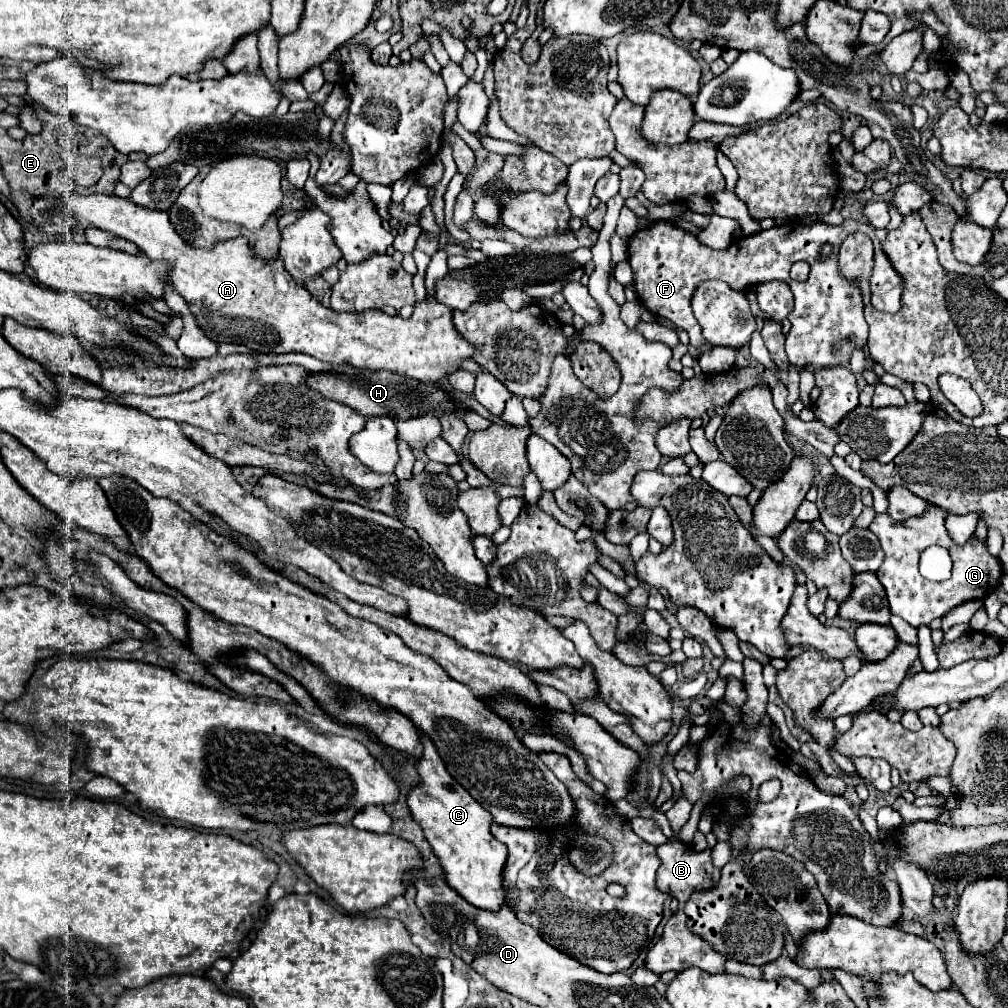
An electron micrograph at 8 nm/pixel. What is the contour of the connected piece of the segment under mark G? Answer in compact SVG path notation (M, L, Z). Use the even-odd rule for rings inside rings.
M929 505L923 515L909 517L905 521L893 521L887 513L877 515L869 525L869 531L877 535L881 547L885 551L885 561L881 569L877 569L877 577L887 591L887 599L891 605L891 613L903 617L909 625L929 625L933 619L943 617L953 607L971 601L971 599L985 599L999 587L999 579L1003 575L1001 563L987 551L987 543L971 537L965 545L955 545L945 529L945 519L949 513L937 505ZM929 545L941 545L949 551L953 559L953 575L947 581L933 583L921 577L919 573L919 555Z

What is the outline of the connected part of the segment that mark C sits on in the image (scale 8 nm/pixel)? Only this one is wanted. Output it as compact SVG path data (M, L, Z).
M423 735L423 757L417 759L417 771L421 783L411 789L407 803L413 819L421 825L425 839L433 847L441 867L445 869L447 885L453 887L465 901L477 905L485 911L497 911L507 907L505 887L503 887L503 869L507 861L507 847L497 841L491 833L493 819L481 805L463 789L445 769L443 759L439 757L433 741Z

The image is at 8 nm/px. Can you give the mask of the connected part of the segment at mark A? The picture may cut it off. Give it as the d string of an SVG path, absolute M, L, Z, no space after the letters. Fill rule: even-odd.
M73 193L65 197L63 203L73 213L75 221L81 227L93 225L93 227L105 229L117 237L123 237L135 243L149 259L169 261L173 265L171 269L173 289L189 305L189 311L195 317L199 329L215 343L239 343L257 353L297 351L297 353L307 353L319 361L333 363L333 365L349 363L359 369L371 369L371 371L385 369L385 371L393 371L393 373L399 373L417 381L425 381L425 383L445 379L451 371L459 367L463 359L469 359L475 353L473 345L469 345L453 329L451 309L437 303L435 299L427 297L421 303L415 303L415 311L409 319L403 319L399 315L389 317L379 309L361 311L361 313L347 313L347 311L337 313L331 307L325 307L317 297L313 297L299 281L289 277L281 259L261 261L261 257L257 257L251 251L245 237L219 241L211 249L199 249L183 241L183 237L171 225L167 213L161 213L155 209L141 209L139 205L133 205L133 201L129 199L121 199L115 195L109 197L103 193L93 193L89 197L81 197Z

